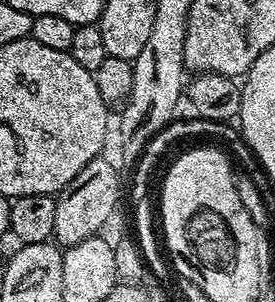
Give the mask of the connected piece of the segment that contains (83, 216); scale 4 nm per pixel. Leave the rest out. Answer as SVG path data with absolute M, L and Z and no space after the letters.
M102 156L91 160L91 164L87 164L87 168L83 168L83 172L79 172L79 176L75 176L75 180L71 180L71 184L67 184L56 195L53 238L62 247L68 248L88 238L96 238L108 224L109 217L121 198L121 178L107 158Z

